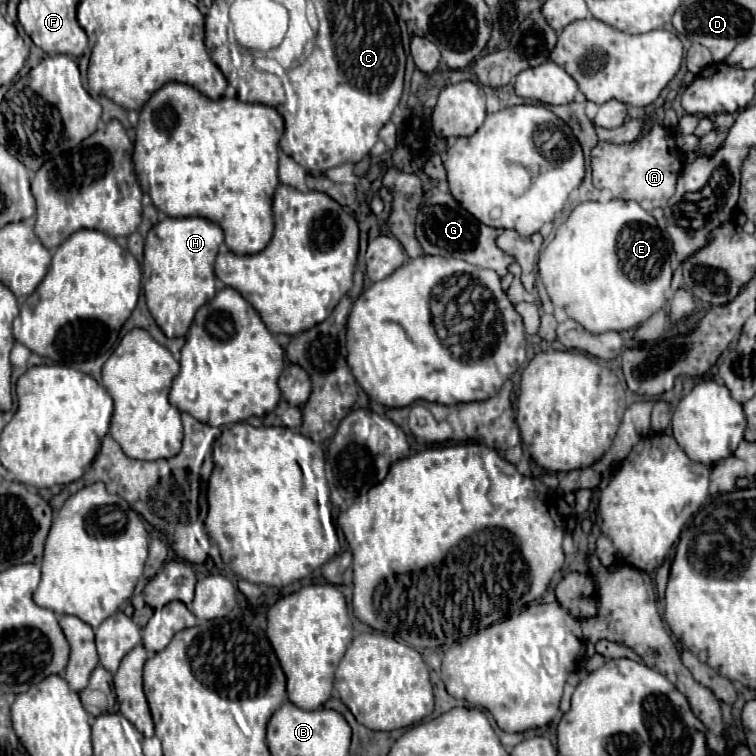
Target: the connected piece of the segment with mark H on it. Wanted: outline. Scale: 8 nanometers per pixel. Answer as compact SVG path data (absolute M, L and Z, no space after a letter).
M165 218L155 224L145 240L143 293L147 308L168 338L187 334L195 312L215 296L213 262L223 242L219 224L207 218Z

